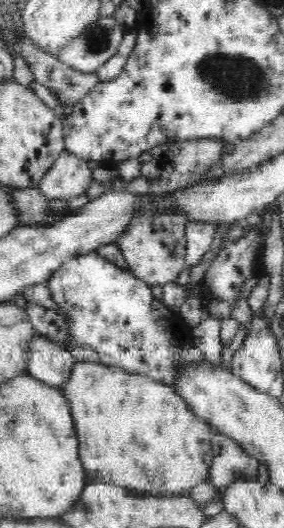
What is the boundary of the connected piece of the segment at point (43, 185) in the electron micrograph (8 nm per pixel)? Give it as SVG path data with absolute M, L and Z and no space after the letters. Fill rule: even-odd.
M65 150L42 178L38 189L50 199L69 199L85 194L91 184L93 170L89 168L89 162Z

